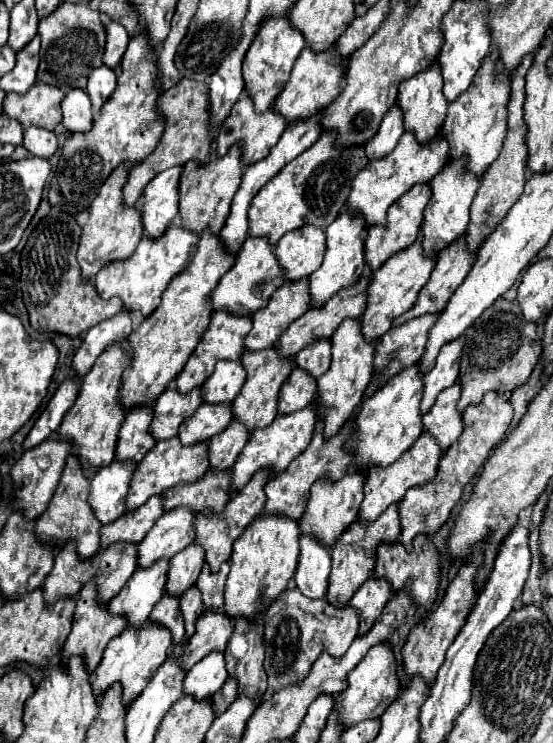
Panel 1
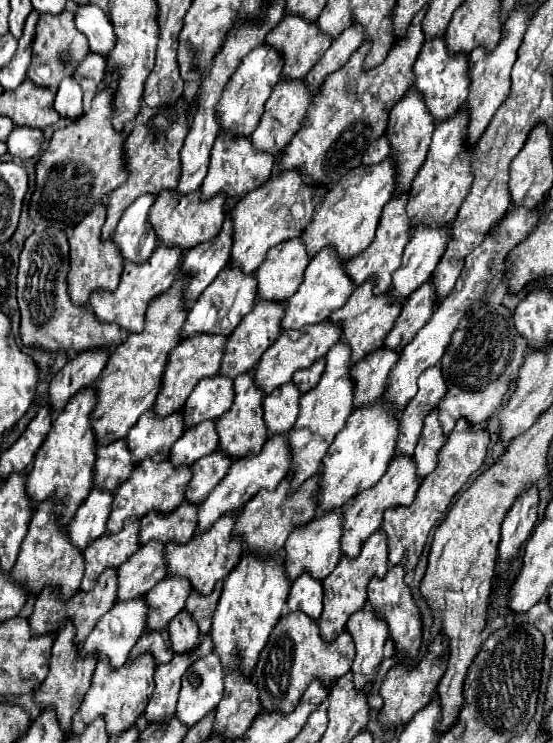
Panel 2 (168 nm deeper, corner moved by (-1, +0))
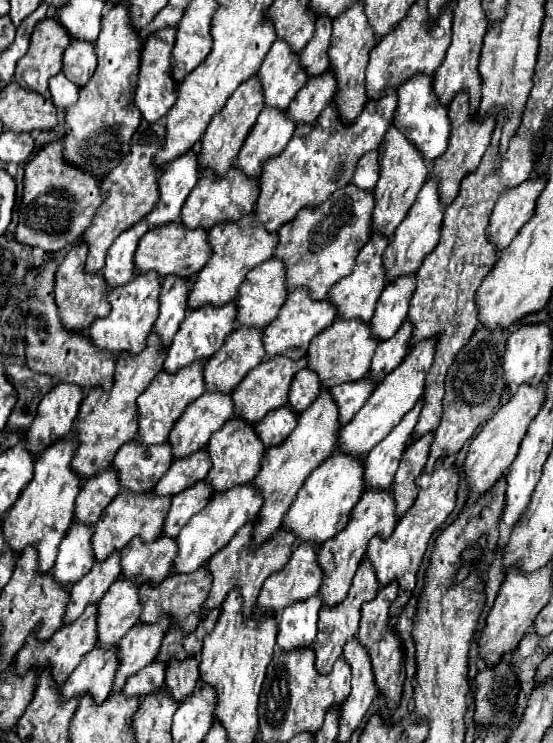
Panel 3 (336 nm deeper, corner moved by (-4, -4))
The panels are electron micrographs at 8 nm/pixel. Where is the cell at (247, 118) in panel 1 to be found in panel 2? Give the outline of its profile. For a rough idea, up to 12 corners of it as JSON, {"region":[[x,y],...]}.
{"region":[[219,134],[201,200],[253,192],[275,158],[249,138]]}

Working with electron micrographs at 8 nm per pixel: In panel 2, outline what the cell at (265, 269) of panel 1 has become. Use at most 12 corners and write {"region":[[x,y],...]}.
{"region":[[225,268],[181,328],[229,336],[253,310],[257,280]]}

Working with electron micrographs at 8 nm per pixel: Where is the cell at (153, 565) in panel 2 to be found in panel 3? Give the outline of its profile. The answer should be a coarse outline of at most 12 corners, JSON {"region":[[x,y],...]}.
{"region":[[136,578],[98,602],[98,640],[112,646],[140,618]]}

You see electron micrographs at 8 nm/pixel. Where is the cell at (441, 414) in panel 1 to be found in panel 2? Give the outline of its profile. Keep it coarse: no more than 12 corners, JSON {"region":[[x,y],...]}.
{"region":[[437,410],[423,420],[413,460],[419,480],[433,472],[445,434]]}

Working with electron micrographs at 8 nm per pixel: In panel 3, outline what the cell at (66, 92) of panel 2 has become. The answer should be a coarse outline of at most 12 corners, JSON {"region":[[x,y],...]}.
{"region":[[64,74],[50,80],[56,108],[66,110],[78,98],[78,86]]}

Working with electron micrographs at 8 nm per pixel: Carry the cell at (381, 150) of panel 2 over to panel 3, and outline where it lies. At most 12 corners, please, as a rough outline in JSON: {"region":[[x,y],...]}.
{"region":[[378,150],[360,158],[352,182],[372,190],[380,178]]}

